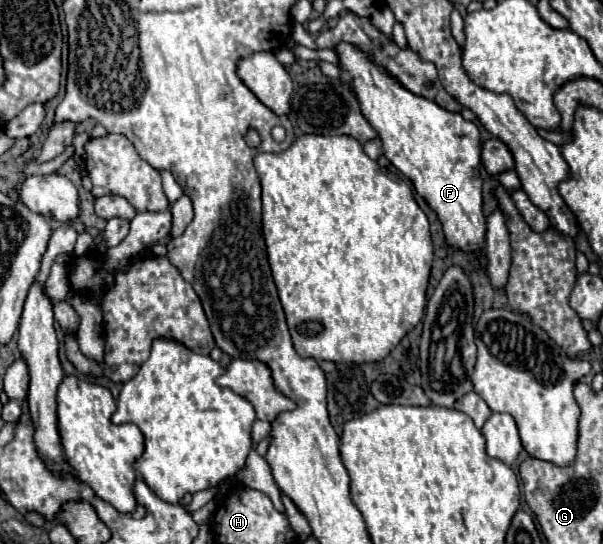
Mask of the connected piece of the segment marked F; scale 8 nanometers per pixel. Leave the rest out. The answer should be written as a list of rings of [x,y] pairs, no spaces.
[[[338,44],[336,52],[340,54],[340,70],[342,82],[354,82],[354,90],[358,94],[358,102],[364,118],[372,124],[384,144],[384,156],[406,176],[412,180],[416,192],[428,202],[428,206],[438,214],[446,240],[460,250],[482,250],[486,236],[486,220],[482,216],[482,180],[480,180],[480,130],[474,122],[462,118],[462,114],[448,112],[432,100],[420,98],[406,88],[402,88],[394,78],[390,78],[384,70],[374,66],[364,52],[350,44]]]

